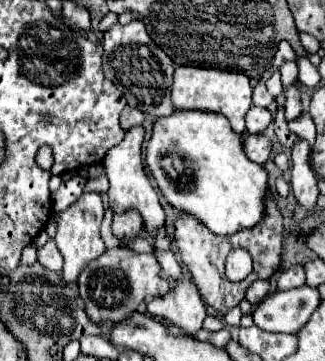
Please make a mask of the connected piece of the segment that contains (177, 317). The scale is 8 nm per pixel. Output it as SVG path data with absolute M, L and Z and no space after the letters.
M185 270L183 276L183 282L171 288L163 300L149 302L147 312L171 320L183 330L183 336L193 336L193 332L199 332L203 328L207 312L199 290L191 284L191 274Z

